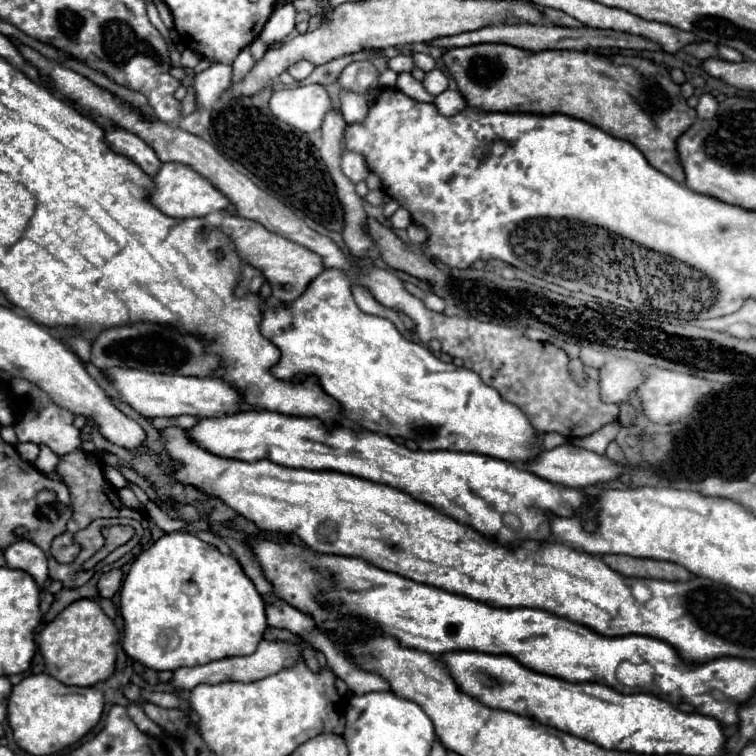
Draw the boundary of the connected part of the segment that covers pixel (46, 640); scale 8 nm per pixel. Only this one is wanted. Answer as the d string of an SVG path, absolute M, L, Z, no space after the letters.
M76 600L66 606L36 636L38 648L46 660L48 674L68 686L94 686L114 672L118 630L96 600Z

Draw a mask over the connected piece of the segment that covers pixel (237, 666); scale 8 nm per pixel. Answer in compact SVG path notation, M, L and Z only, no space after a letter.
M262 640L258 650L252 656L238 656L238 658L222 658L222 660L214 660L202 666L194 666L194 668L178 668L172 674L170 684L176 690L192 690L198 684L220 684L220 682L228 682L228 680L236 680L236 682L254 682L260 678L266 678L278 670L282 670L284 666L292 666L296 662L296 658L300 656L300 648L294 644L286 644L286 642L268 642Z

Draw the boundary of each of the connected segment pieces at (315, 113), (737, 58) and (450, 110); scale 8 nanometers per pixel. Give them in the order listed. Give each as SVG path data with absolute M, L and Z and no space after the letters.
M320 84L276 90L268 102L270 112L278 120L290 124L292 128L298 128L300 132L318 130L330 106L332 100L326 88Z
M718 46L718 52L720 52L720 56L722 56L724 60L728 60L728 62L744 62L744 60L746 60L738 50L734 50L734 48L730 48L730 46Z
M444 90L442 94L436 96L434 104L444 116L454 116L466 108L466 100L458 90Z

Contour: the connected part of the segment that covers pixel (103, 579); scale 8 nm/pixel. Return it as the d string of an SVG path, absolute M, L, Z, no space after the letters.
M114 568L114 570L110 570L110 572L106 572L106 574L102 574L100 576L100 580L98 580L98 590L100 590L100 596L102 598L114 598L114 594L120 590L120 586L122 586L122 570L120 568Z

